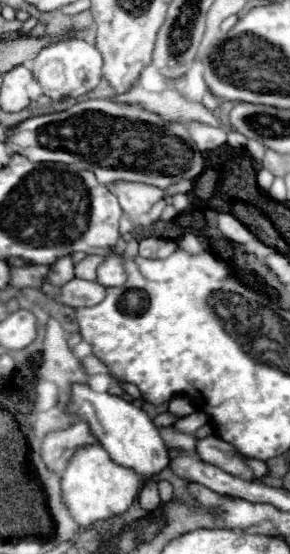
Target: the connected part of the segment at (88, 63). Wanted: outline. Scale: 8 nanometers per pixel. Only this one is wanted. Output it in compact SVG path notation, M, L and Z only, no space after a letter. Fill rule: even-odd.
M85 31L68 40L60 40L56 44L46 46L32 64L34 80L38 82L44 96L48 96L52 102L64 100L64 98L80 98L88 92L92 92L102 78L102 54L95 46L96 35Z

